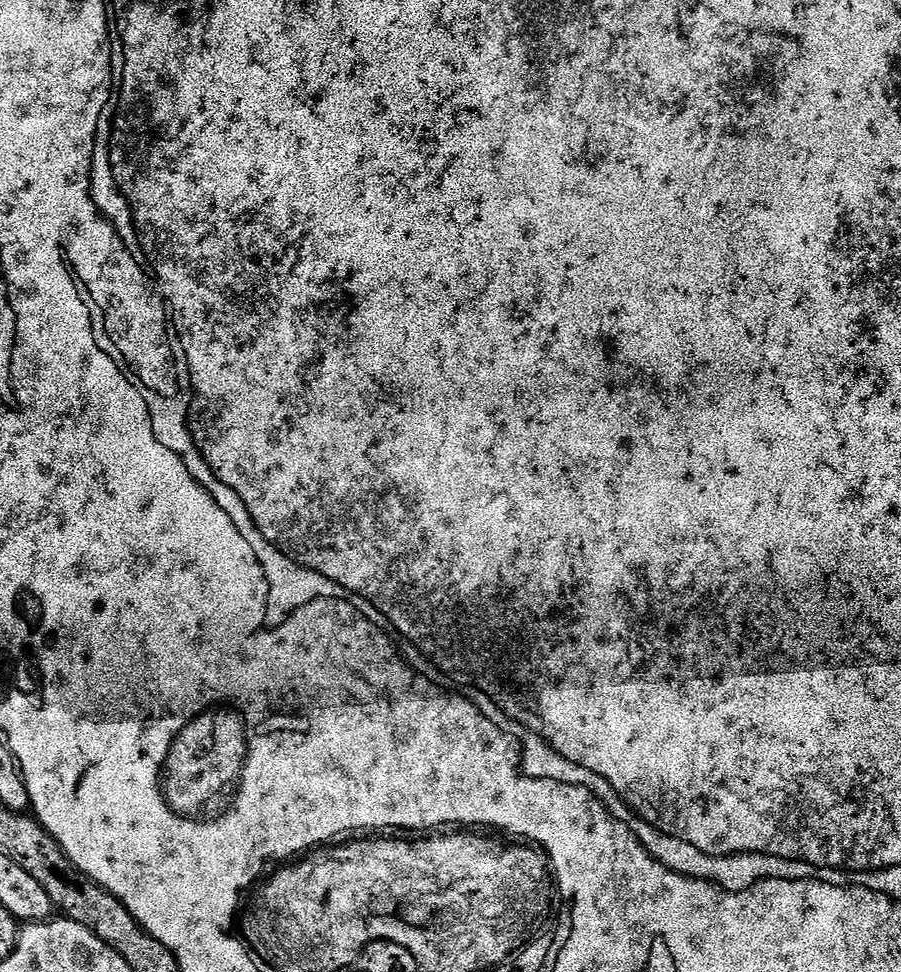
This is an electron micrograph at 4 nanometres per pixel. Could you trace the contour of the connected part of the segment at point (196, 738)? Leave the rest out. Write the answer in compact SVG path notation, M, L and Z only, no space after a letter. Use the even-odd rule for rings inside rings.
M217 706L188 723L175 740L180 743L180 815L215 818L231 805L244 759L248 757L248 733L244 718L228 706Z

